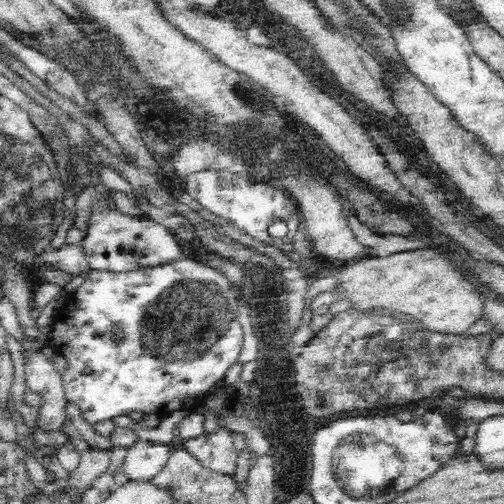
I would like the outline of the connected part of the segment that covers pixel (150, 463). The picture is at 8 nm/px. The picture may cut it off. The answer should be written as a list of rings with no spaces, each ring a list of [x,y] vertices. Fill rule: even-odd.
[[[139,440],[126,451],[120,469],[129,480],[149,481],[166,466],[171,452],[169,446]]]

